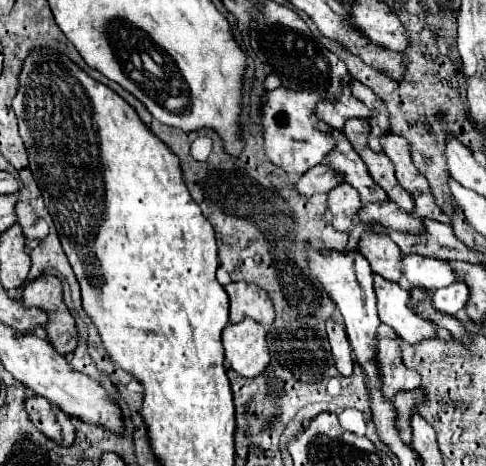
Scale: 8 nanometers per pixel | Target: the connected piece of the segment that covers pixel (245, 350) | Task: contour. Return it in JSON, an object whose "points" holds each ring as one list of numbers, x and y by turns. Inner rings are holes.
{"points":[[243,319,243,323,229,323,223,333,225,359,231,369,241,377,257,377,269,365,269,349,265,327,253,319]]}

